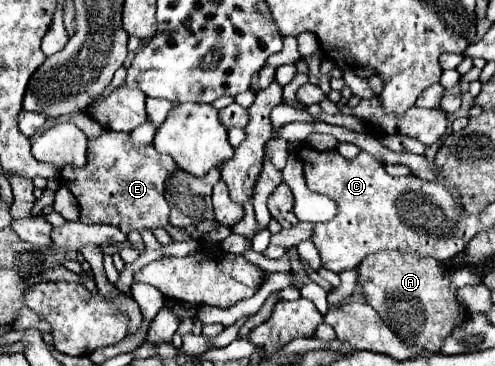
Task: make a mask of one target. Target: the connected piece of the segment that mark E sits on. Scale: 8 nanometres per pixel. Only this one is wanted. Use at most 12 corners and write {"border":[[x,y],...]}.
{"border":[[124,132],[88,140],[86,166],[62,170],[80,222],[128,234],[168,224],[176,170]]}

